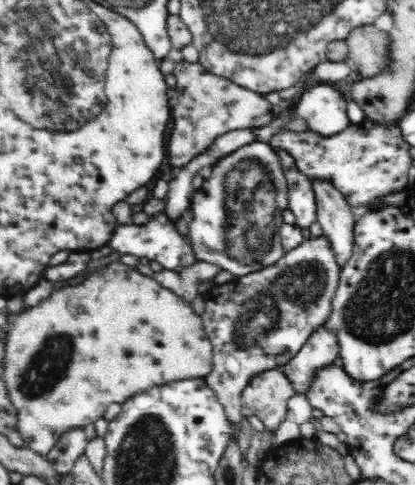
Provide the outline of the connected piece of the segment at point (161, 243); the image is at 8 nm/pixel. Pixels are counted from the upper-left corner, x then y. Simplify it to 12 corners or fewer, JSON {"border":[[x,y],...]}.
{"border":[[163,212],[118,224],[108,245],[168,270],[200,261]]}

